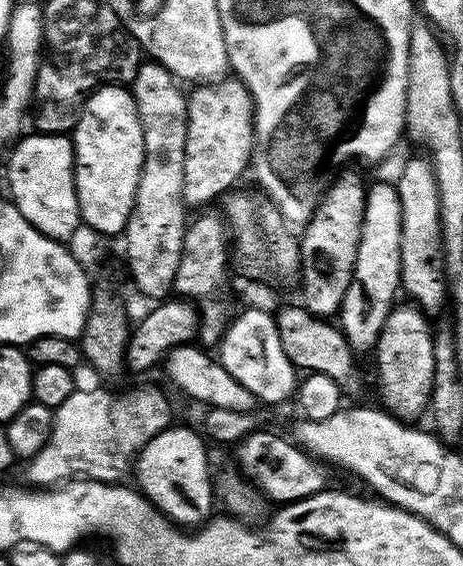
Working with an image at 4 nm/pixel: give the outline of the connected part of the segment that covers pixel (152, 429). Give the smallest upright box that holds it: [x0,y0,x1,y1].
[26,386,173,488]

